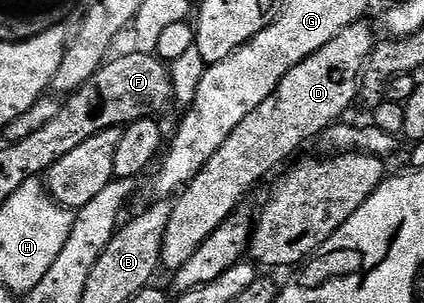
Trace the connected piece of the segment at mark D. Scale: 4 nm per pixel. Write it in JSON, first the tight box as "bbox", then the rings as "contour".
{"bbox":[161,21,375,272],"contour":[[[362,21],[347,25],[347,29],[327,41],[323,49],[295,65],[295,69],[283,77],[277,92],[267,97],[255,113],[235,125],[231,137],[219,145],[219,153],[215,153],[189,186],[176,196],[161,250],[161,267],[167,269],[166,272],[178,271],[195,254],[195,249],[246,202],[245,194],[260,179],[267,178],[280,163],[288,164],[304,143],[311,142],[316,135],[318,138],[344,116],[341,114],[352,103],[358,102],[361,74],[375,46],[373,31],[367,24]]]}

